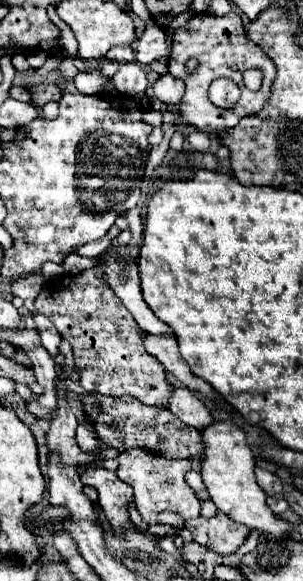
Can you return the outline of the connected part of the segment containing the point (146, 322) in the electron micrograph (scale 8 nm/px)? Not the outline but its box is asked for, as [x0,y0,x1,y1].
[103,245,173,335]

